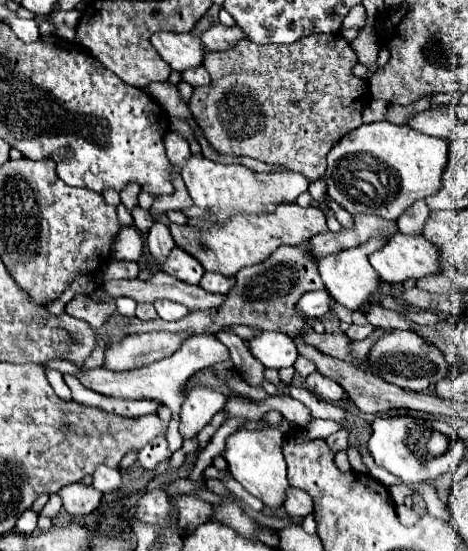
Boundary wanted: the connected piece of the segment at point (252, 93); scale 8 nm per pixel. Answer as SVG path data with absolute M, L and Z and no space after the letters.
M311 33L289 45L259 45L241 39L227 51L205 55L203 67L211 73L211 85L193 91L189 109L205 139L219 155L251 157L263 163L283 165L291 171L303 173L309 181L315 181L327 169L327 153L335 139L357 129L361 125L361 111L369 105L369 85L351 73L355 63L357 55L341 33Z

